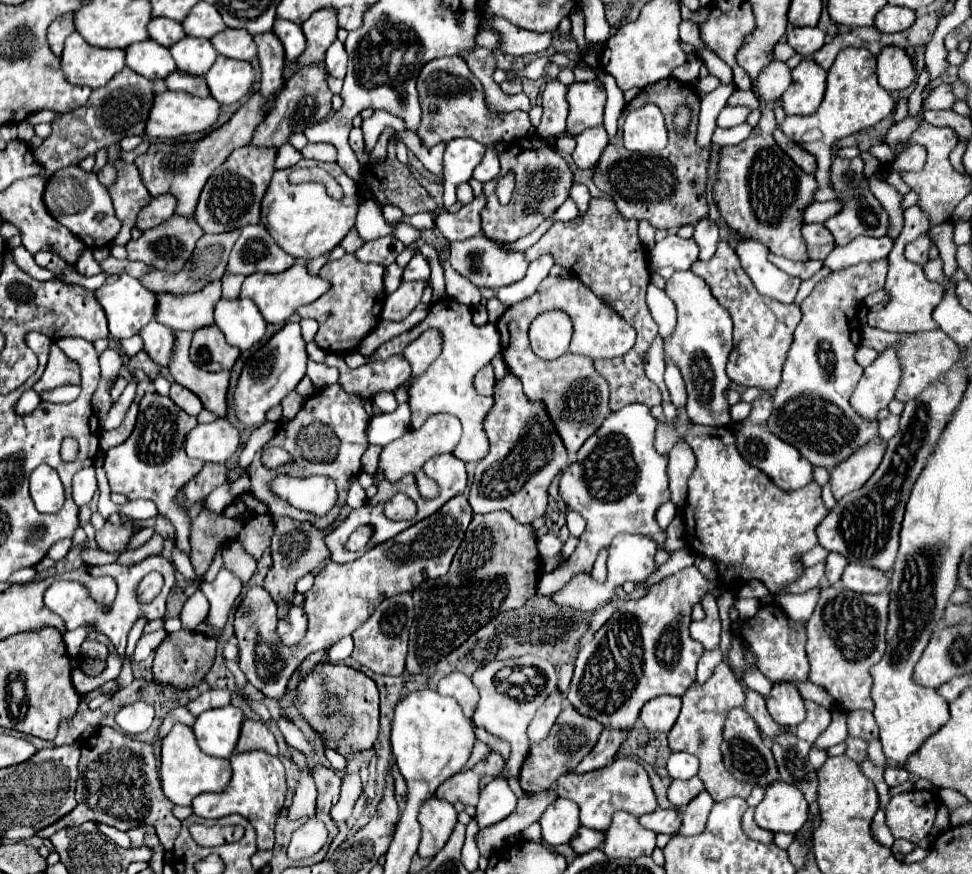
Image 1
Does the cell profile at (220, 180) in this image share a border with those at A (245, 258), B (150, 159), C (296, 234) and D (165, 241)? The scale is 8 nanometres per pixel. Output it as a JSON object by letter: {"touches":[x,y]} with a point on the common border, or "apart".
{"A":{"touches":[249,225]},"B":{"touches":[213,172]},"C":{"touches":[264,195]},"D":{"touches":[199,224]}}

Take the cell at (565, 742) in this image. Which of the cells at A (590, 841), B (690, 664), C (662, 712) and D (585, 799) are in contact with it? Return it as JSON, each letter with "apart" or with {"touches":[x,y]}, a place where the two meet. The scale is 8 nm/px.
{"A":"apart","B":{"touches":[585,715]},"C":"apart","D":{"touches":[560,776]}}

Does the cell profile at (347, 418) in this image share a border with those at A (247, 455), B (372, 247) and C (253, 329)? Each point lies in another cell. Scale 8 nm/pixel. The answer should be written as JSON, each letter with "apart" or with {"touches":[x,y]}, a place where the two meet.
{"A":{"touches":[275,434]},"B":"apart","C":"apart"}

